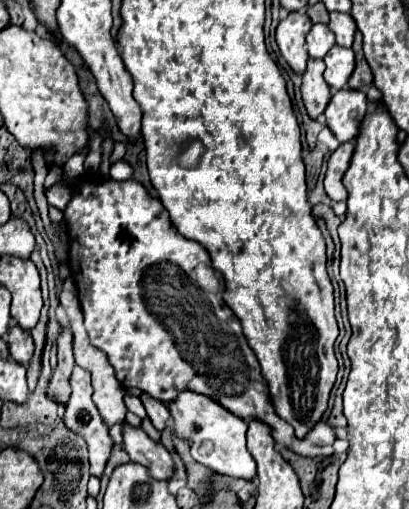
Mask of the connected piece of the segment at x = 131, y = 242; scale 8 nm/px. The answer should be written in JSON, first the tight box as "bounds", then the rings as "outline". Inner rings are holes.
{"bounds":[65,175,335,457],"outline":[[[89,175],[87,181],[81,181],[75,187],[79,189],[73,191],[73,199],[65,209],[69,233],[67,267],[71,269],[71,277],[79,291],[91,345],[107,355],[119,383],[125,389],[135,387],[149,393],[165,405],[173,403],[181,391],[201,393],[245,421],[257,419],[269,425],[273,439],[299,455],[331,457],[335,453],[333,427],[319,421],[305,439],[295,439],[291,425],[273,411],[259,361],[255,359],[255,353],[251,353],[237,317],[233,317],[223,301],[223,285],[217,285],[217,291],[207,291],[197,281],[195,269],[199,263],[209,263],[207,251],[199,243],[179,235],[163,203],[151,197],[145,187],[133,179],[99,181],[95,175]]]}

